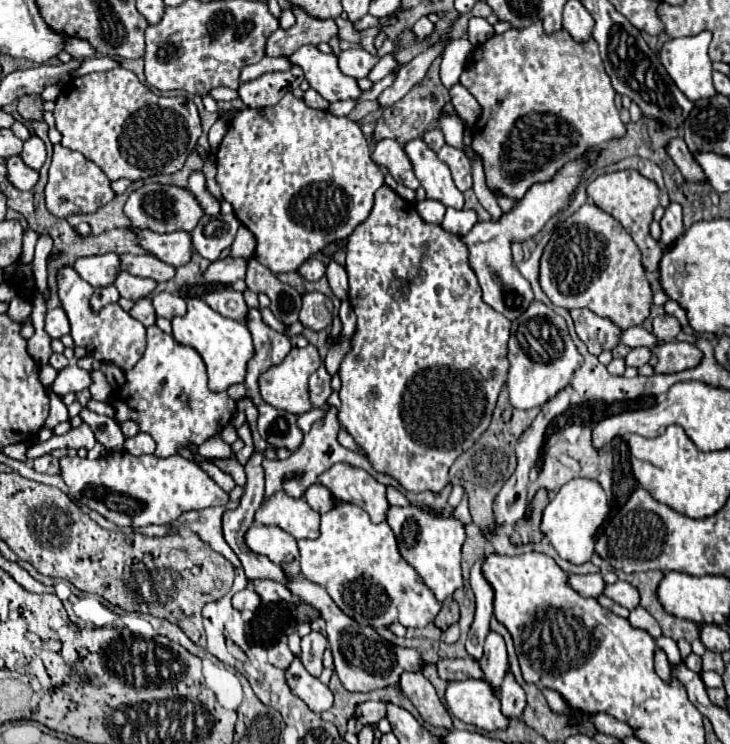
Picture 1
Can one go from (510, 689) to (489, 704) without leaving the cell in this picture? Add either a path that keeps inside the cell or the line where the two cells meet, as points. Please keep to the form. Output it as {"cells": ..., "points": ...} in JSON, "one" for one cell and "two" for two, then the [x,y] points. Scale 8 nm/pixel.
{"cells":"two","points":[[497,693],[500,697],[502,712],[508,718],[510,718],[511,721]]}

